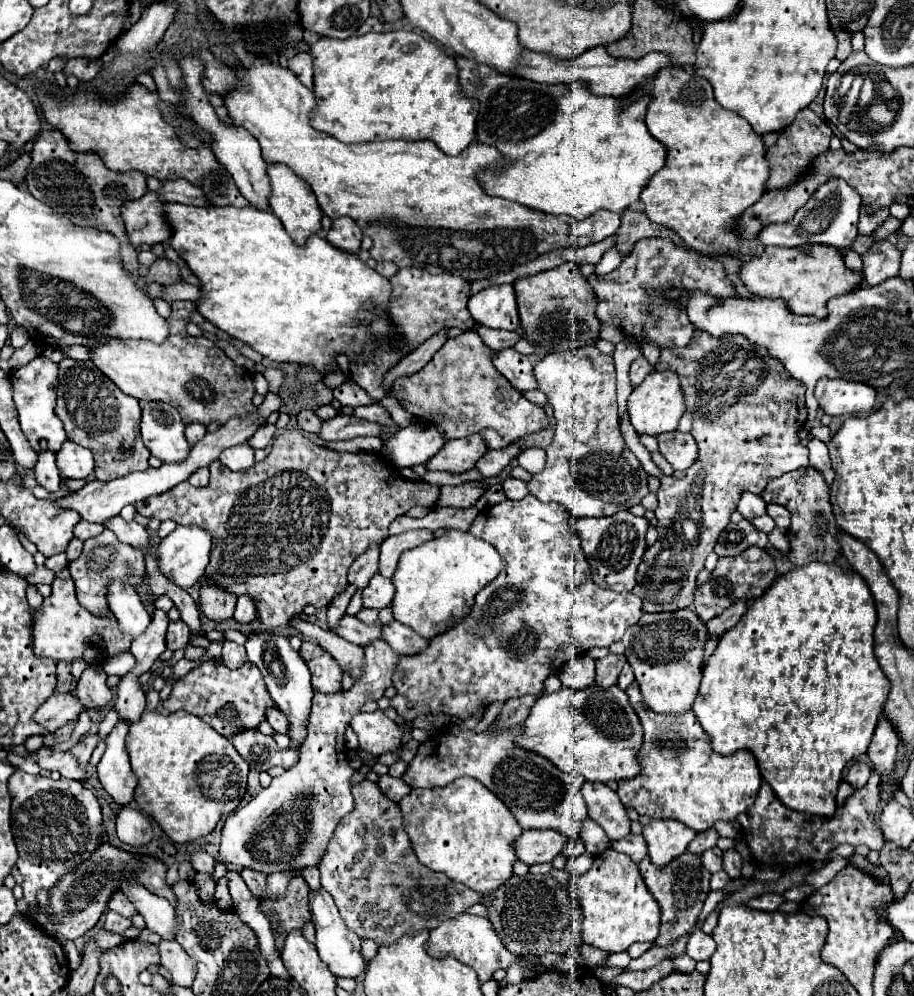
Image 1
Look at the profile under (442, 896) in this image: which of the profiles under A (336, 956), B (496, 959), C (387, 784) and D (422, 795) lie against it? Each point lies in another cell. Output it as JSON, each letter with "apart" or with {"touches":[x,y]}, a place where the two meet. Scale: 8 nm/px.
{"A":{"touches":[340,914]},"B":{"touches":[445,921]},"C":{"touches":[385,794]},"D":{"touches":[426,865]}}

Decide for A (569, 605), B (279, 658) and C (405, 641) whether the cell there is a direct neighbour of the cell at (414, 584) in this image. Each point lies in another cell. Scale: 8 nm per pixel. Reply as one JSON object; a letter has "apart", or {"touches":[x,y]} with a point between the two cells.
{"A":{"touches":[484,587]},"B":"apart","C":{"touches":[411,629]}}

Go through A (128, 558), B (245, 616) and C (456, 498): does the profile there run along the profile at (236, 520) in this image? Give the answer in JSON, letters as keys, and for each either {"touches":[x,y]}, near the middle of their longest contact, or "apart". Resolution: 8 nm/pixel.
{"A":"apart","B":{"touches":[251,601]},"C":{"touches":[438,497]}}

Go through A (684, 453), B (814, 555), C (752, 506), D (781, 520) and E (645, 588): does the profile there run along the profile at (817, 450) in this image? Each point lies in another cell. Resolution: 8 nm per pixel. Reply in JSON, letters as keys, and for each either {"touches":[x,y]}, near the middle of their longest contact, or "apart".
{"A":"apart","B":{"touches":[819,473]},"C":"apart","D":"apart","E":{"touches":[807,455]}}

